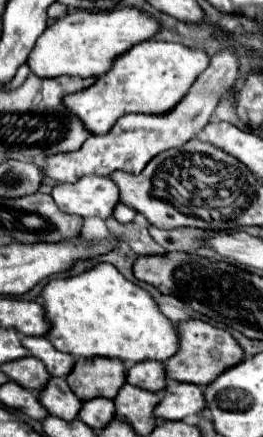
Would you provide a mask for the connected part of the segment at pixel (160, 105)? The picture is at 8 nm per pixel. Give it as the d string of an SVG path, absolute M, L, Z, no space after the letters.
M143 41L117 59L113 59L107 73L81 91L63 95L63 105L79 117L83 127L91 135L109 131L115 121L127 113L167 113L183 95L191 83L207 69L209 57L199 49L183 47L181 43L167 41Z

